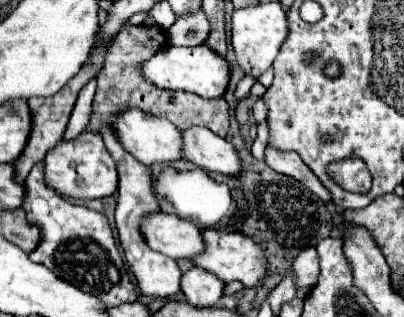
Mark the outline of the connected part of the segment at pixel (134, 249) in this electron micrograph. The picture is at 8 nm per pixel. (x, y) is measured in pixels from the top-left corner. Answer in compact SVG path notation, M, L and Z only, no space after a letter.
M103 125L99 129L107 151L111 153L111 157L117 163L117 171L119 171L119 199L117 199L117 209L115 209L115 221L117 221L117 231L119 231L119 241L121 247L125 251L125 259L139 283L139 291L143 295L149 297L173 297L179 291L179 281L181 281L181 269L175 261L171 261L167 255L161 255L153 249L149 249L147 241L143 241L141 235L141 221L143 217L157 213L159 211L159 201L155 197L153 191L153 175L151 169L145 167L143 163L139 163L133 155L129 155L123 145L117 139L117 133L111 125Z

